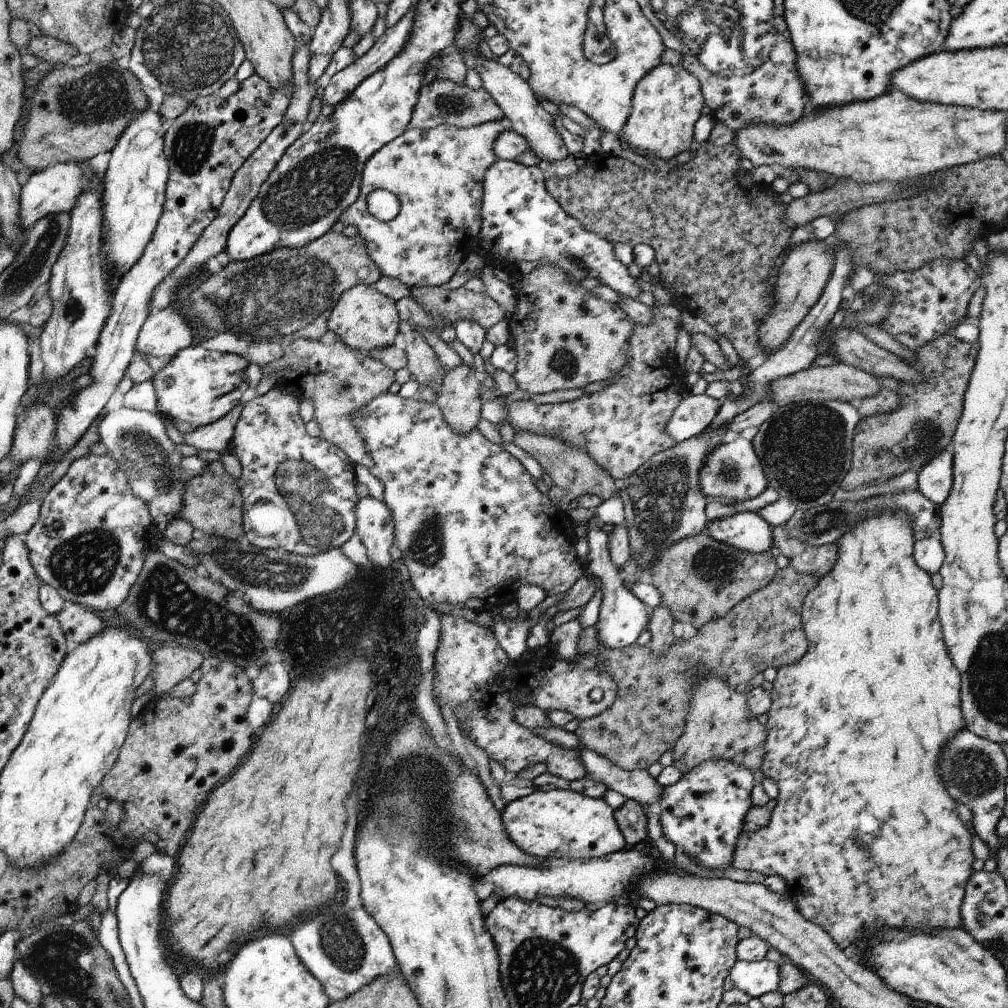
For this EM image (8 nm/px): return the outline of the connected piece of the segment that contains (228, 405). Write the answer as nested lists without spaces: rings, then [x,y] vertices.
[[[200,343],[179,350],[164,368],[153,374],[154,378],[151,379],[158,411],[182,434],[190,434],[201,426],[214,425],[247,396],[248,365],[248,360],[243,356],[208,350]]]

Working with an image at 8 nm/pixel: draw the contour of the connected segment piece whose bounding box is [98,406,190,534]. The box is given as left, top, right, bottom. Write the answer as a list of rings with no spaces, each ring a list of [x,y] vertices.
[[[120,408],[110,410],[106,416],[99,416],[98,442],[104,444],[107,455],[128,475],[128,484],[132,494],[148,503],[148,510],[152,513],[152,522],[162,534],[171,522],[179,518],[185,508],[185,492],[190,476],[180,468],[182,454],[174,450],[172,440],[166,436],[164,424],[154,413],[146,410]]]

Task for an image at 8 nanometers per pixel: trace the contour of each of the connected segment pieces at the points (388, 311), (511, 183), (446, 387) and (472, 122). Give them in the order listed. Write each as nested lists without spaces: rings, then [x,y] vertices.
[[[363,283],[353,286],[339,298],[327,321],[327,328],[335,332],[346,346],[364,354],[392,346],[399,331],[404,329],[394,300],[380,294],[373,285],[364,286]]]
[[[497,158],[496,162],[492,162],[492,166],[488,166],[488,170],[484,172],[484,182],[482,182],[482,206],[480,208],[480,232],[477,235],[476,253],[483,258],[485,264],[489,267],[493,268],[503,268],[506,269],[507,265],[517,266],[520,261],[526,262],[556,262],[556,266],[560,266],[562,270],[566,270],[572,278],[576,278],[576,280],[584,280],[586,278],[596,279],[600,282],[601,285],[606,285],[615,290],[618,294],[622,294],[622,296],[628,296],[628,298],[634,298],[634,300],[638,299],[640,296],[640,286],[638,286],[638,282],[636,277],[630,276],[628,273],[627,266],[622,264],[620,260],[617,259],[614,252],[614,245],[612,242],[606,240],[606,238],[602,238],[599,234],[590,232],[588,230],[584,230],[584,227],[581,226],[580,222],[578,222],[575,218],[572,218],[570,214],[565,211],[560,203],[546,190],[546,179],[547,179],[547,170],[541,165],[525,165],[516,160],[508,160],[508,159],[500,159]]]
[[[461,363],[448,369],[436,404],[440,407],[441,417],[456,434],[468,434],[476,430],[476,424],[482,419],[480,389],[481,380],[475,375],[475,369]]]
[[[427,80],[420,88],[409,126],[413,129],[428,130],[440,125],[456,128],[480,126],[486,122],[503,120],[505,114],[498,103],[486,92],[484,87],[474,90],[466,84],[456,84],[449,80]]]

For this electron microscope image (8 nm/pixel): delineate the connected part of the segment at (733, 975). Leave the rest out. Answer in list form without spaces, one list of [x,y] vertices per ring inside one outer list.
[[[766,959],[754,962],[737,960],[730,969],[730,980],[736,988],[752,998],[759,998],[766,992],[778,991],[780,988],[780,965],[781,962]]]

